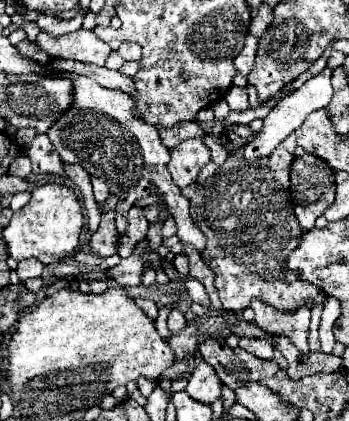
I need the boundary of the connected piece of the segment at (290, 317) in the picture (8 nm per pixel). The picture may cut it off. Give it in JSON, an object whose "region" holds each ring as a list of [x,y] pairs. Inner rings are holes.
{"region":[[[252,299],[250,305],[256,313],[254,323],[272,335],[286,335],[302,351],[308,353],[308,329],[310,329],[310,309],[302,305],[296,311],[280,311],[266,301]]]}

